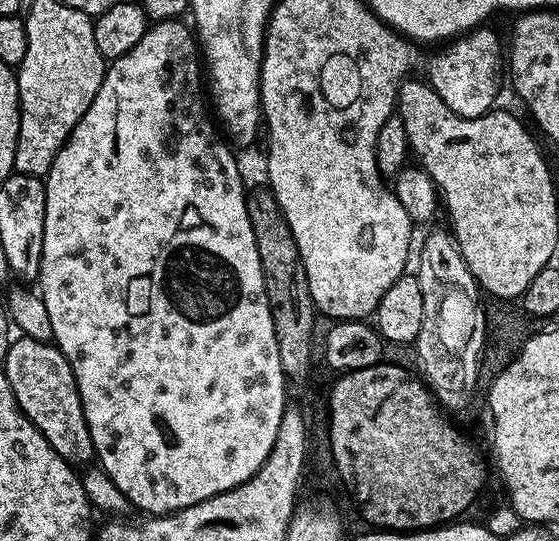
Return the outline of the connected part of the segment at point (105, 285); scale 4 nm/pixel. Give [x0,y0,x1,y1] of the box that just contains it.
[37,18,289,516]

